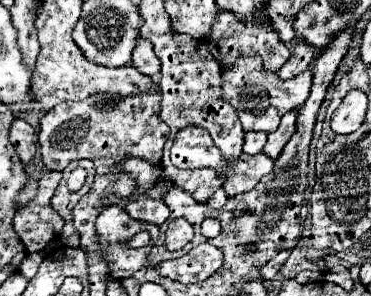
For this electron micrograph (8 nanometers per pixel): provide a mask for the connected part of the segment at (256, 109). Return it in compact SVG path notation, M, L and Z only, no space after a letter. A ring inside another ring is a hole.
M239 53L239 57L235 59L233 65L221 69L221 79L223 79L221 97L225 101L229 101L231 107L237 111L239 121L243 125L243 131L271 133L271 131L275 131L279 127L279 119L287 111L303 105L303 101L309 97L313 73L307 69L299 77L283 81L281 77L277 77L275 71L267 71L263 67L263 61L261 61L259 55L243 55L243 53Z

